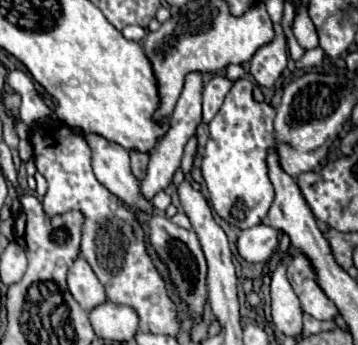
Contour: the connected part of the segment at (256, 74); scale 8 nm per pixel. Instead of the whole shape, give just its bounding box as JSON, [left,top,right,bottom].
[250,24,288,86]

